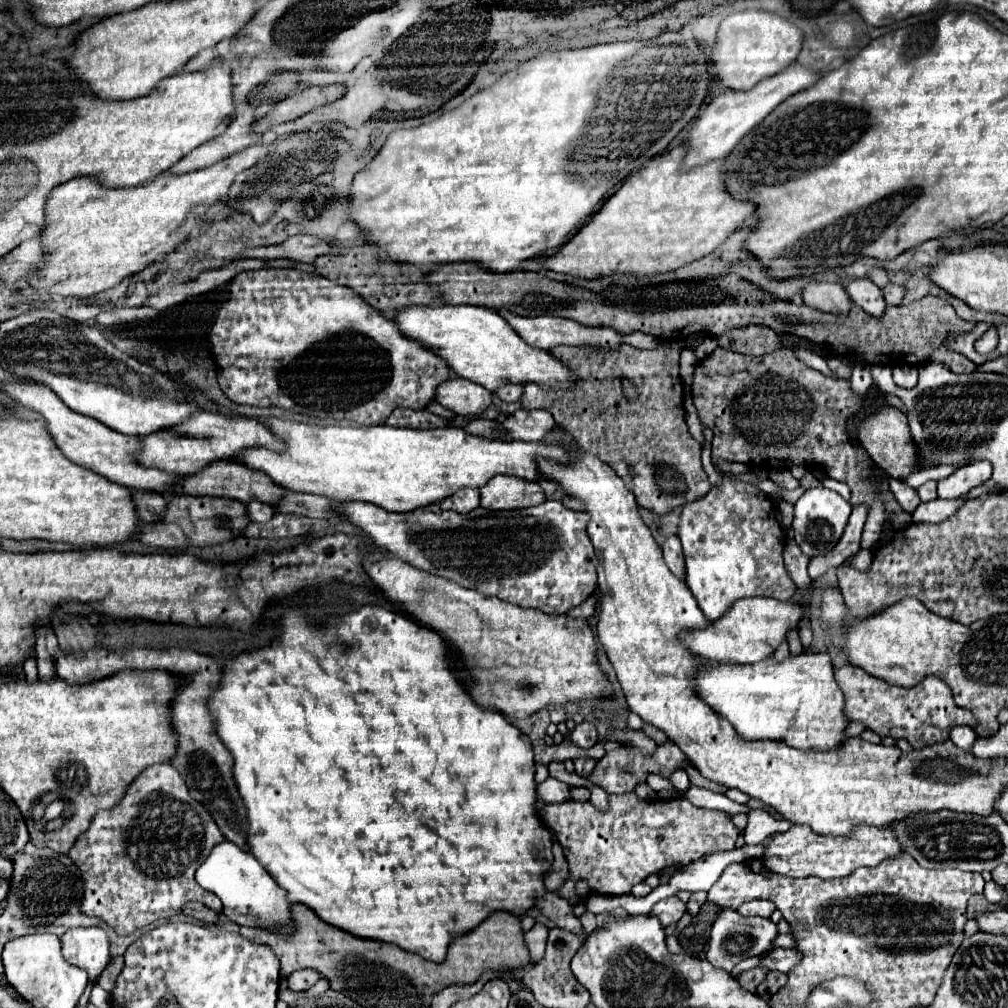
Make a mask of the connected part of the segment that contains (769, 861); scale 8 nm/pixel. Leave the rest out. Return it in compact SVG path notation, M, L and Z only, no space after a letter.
M793 826L789 832L771 838L761 862L771 872L791 878L805 878L805 876L837 878L847 876L861 866L877 866L883 860L897 858L901 852L903 846L899 844L891 828L861 826L853 836L821 836L815 834L809 826Z

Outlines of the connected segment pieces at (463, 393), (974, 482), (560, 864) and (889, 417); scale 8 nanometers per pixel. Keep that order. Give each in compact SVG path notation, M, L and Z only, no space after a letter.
M451 378L437 388L435 400L459 416L477 416L491 406L493 392L471 380Z
M973 462L967 468L959 468L945 480L937 482L939 498L959 498L967 494L971 488L985 484L991 478L991 464L989 462Z
M555 842L552 847L553 852L553 864L551 866L551 872L545 876L545 888L547 892L553 892L557 894L557 890L567 882L569 878L569 866L567 866L567 860L562 846Z
M885 408L879 414L865 418L859 426L859 442L869 452L871 460L891 478L905 480L909 474L921 468L921 456L913 442L907 416L897 408Z

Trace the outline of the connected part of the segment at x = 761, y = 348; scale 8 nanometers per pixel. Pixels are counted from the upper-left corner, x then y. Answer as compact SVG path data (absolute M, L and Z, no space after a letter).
M751 324L739 330L727 332L725 336L719 336L719 346L725 350L739 352L739 354L765 356L773 350L779 350L781 342L779 342L779 336L771 328Z

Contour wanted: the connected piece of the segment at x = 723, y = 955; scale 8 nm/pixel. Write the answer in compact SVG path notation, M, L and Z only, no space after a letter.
M723 908L719 918L713 922L709 950L707 950L707 960L715 968L723 968L723 970L731 972L733 966L739 964L741 960L765 954L771 948L775 936L777 936L777 926L769 918L757 918L757 916L745 918L733 908Z

